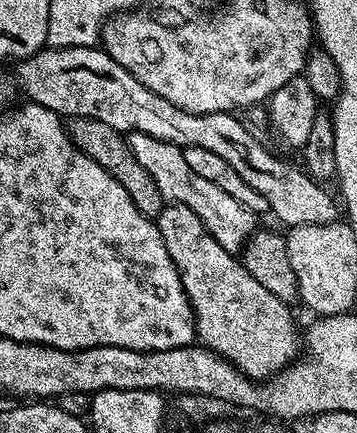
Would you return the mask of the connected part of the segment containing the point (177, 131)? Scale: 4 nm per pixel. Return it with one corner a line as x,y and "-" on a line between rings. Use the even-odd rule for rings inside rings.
60,46
58,48
44,48
41,50
38,50
36,54
30,54
27,58
22,59
18,63
19,66
19,74
17,73
17,86
20,91
23,90
25,93
28,94
30,101
34,103
34,105
37,106
44,106
45,108
49,108
51,111
53,111
54,114
60,115
60,116
66,116
68,119
72,118
92,118
93,120
101,120
101,124
109,124
109,128
113,128
114,130
120,131
120,132
134,132
137,134
148,134
149,136
153,136
157,140
165,140
169,144
173,144
174,146
182,146
184,148
188,146
192,146
193,148
205,148
208,152
217,152
217,156
221,156
221,160
225,160
227,163
229,163
229,168
233,168
233,172
237,172
237,176
241,176
241,180
245,180
245,184
249,184
249,188
253,188
256,190
256,192
261,192
261,196
265,196
265,200
269,200
269,211
272,215
276,214
277,217
280,218
281,221
284,222
284,227
290,228
293,226
304,226
305,224
329,224
330,222
336,221
340,217
341,210
340,207
337,205
336,199
333,197
331,199
331,194
329,191
327,191
328,187
326,185
320,184
318,182
313,181
310,176
307,174
306,169
300,168
298,165
290,166
287,162
282,162
281,159
278,158
275,154
270,154
269,151
267,151
268,147
264,144
258,143
257,140
253,139
251,136
249,136
248,132
245,132
245,128
241,126
241,124
238,122
236,115
234,113
228,112
226,114
194,114
193,112
185,112
181,108
177,108
177,104
169,104
169,100
165,100
165,96
157,96
157,92
149,92
149,88
145,88
145,84
141,84
141,80
137,80
132,74
130,74
126,68
124,68
121,64
117,64
117,60
113,60
110,58
107,54
107,51
102,48
96,48
95,46

